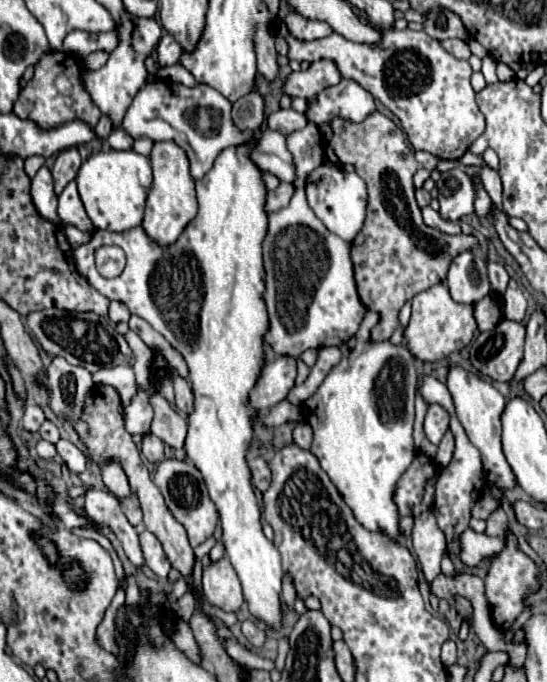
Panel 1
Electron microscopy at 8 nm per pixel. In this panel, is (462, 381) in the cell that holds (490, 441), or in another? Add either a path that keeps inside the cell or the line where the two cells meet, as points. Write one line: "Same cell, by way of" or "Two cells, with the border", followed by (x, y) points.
Same cell, by way of (478, 411)

